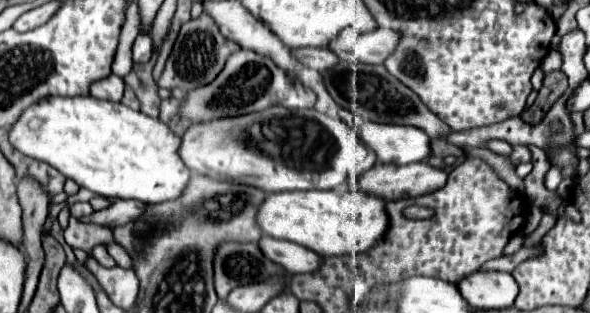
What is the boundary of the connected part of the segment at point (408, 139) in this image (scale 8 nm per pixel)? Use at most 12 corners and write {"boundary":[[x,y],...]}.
{"boundary":[[361,120],[359,136],[379,162],[431,156],[415,126]]}

